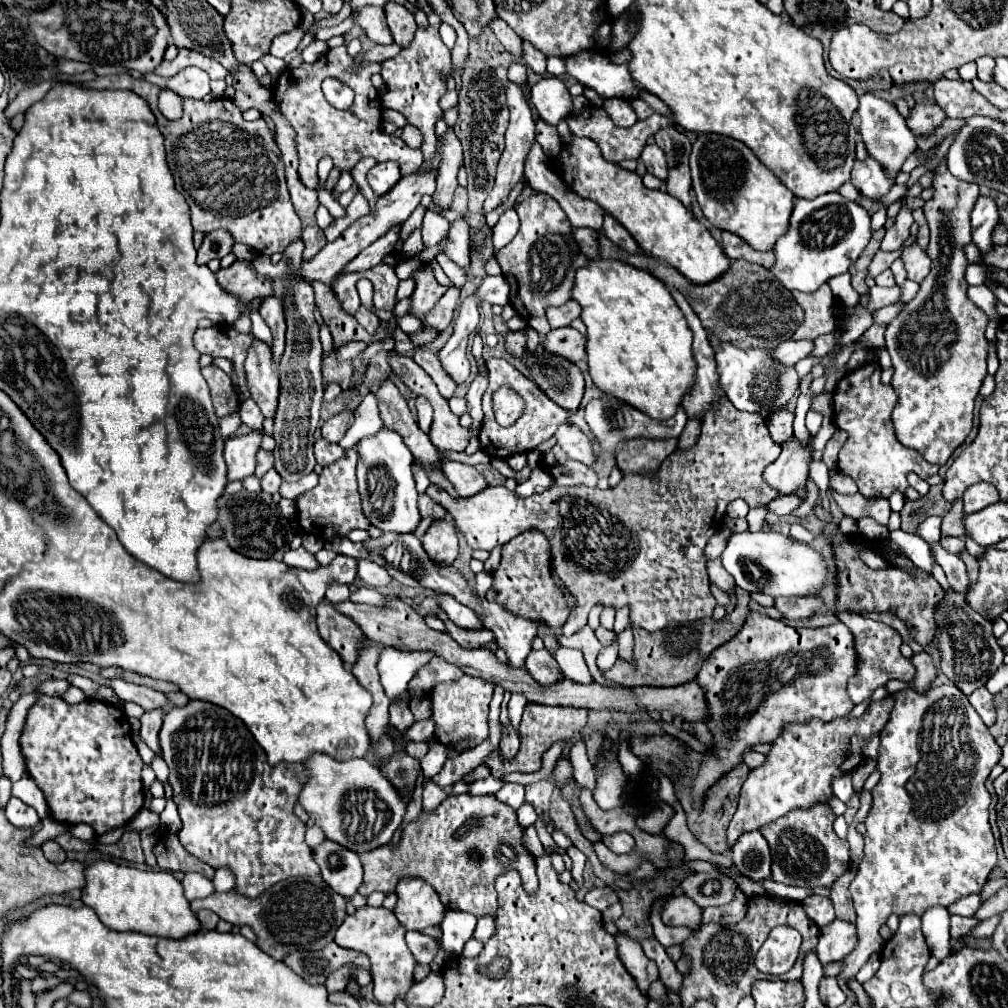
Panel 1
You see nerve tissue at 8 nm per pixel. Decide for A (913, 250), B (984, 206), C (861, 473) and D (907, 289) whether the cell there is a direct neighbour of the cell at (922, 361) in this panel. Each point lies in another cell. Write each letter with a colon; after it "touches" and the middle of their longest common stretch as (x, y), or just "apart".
A: touches (931, 265)
B: touches (969, 216)
C: touches (895, 435)
D: touches (914, 296)

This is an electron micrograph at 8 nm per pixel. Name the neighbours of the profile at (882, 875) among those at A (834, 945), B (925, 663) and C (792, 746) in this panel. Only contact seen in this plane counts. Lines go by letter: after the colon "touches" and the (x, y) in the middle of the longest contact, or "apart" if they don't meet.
A: touches (856, 942)
B: touches (920, 692)
C: touches (889, 715)

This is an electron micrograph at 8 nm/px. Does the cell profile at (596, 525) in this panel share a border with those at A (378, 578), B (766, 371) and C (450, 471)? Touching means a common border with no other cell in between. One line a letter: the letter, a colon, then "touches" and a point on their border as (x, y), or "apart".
A: apart
B: touches (743, 410)
C: touches (474, 495)

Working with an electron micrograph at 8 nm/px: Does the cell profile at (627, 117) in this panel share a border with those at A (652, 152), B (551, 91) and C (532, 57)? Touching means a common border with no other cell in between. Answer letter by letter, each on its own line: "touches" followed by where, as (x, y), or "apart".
A: apart
B: apart
C: apart

